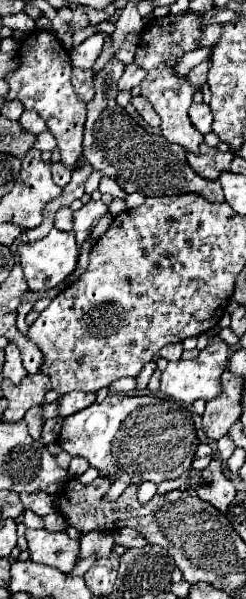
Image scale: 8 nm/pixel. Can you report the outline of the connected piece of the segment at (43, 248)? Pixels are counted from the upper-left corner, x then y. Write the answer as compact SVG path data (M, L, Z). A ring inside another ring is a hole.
M53 229L41 241L35 241L29 245L19 245L21 267L25 271L25 279L31 287L31 291L47 291L47 289L57 287L61 281L65 281L75 271L79 253L81 253L81 249L77 245L75 233L73 231L59 231L59 229Z

